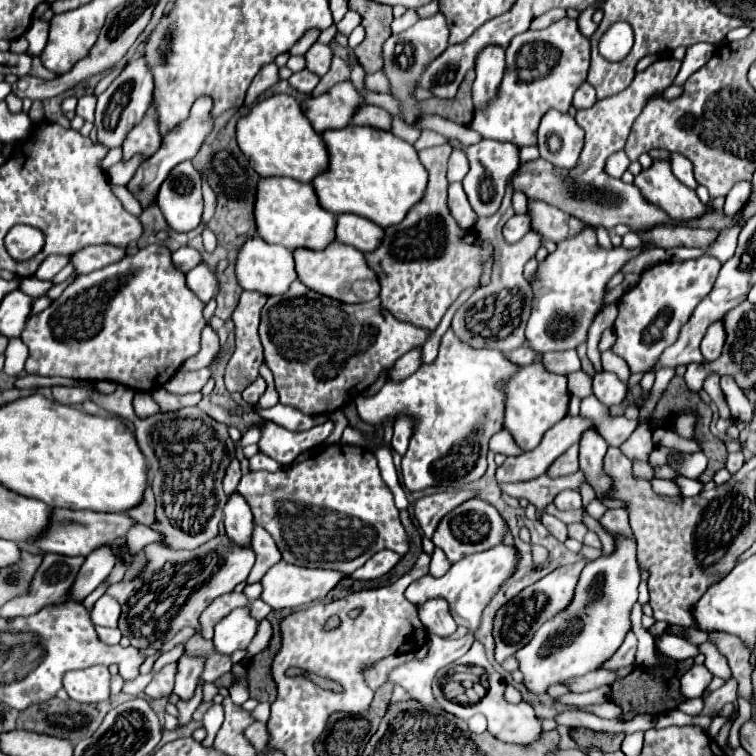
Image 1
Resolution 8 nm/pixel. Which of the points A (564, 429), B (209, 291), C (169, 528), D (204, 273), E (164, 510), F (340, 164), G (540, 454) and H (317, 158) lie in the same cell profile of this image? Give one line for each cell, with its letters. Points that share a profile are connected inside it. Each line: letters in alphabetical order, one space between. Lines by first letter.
A G
B D
C E
F
H

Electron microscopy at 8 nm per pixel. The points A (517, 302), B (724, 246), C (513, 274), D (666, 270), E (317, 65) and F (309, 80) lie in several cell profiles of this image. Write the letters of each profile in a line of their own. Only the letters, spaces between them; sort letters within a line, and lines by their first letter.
A C
B
D
E
F

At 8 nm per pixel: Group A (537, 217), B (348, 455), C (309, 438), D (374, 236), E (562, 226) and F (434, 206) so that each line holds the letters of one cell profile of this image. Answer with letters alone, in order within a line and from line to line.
A E
B
C
D
F

